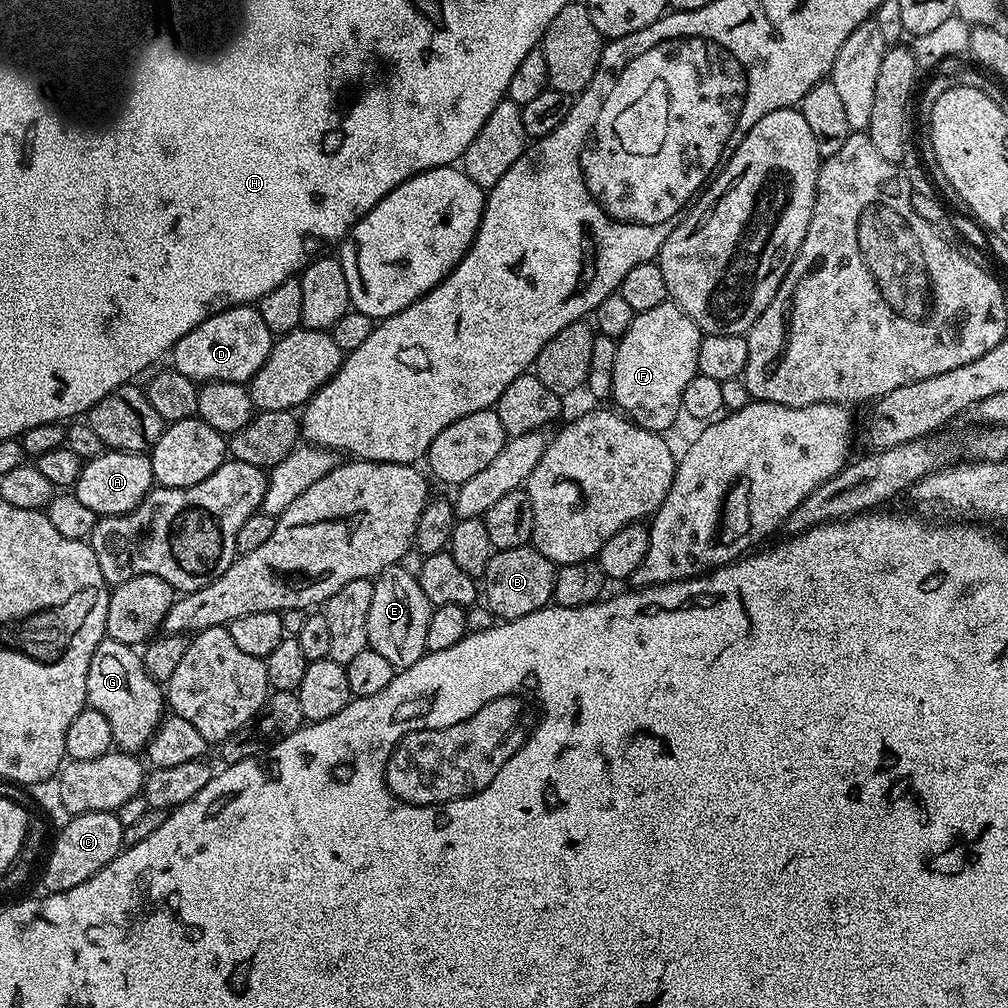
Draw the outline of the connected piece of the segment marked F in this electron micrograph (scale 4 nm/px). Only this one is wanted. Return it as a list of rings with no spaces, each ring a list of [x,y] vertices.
[[[671,302],[654,306],[654,310],[637,312],[630,322],[626,334],[616,340],[616,357],[614,358],[614,374],[612,375],[611,399],[616,400],[615,407],[632,423],[642,426],[651,432],[667,433],[667,428],[681,415],[682,390],[686,390],[686,382],[697,376],[698,346],[702,339],[700,328],[681,308]]]

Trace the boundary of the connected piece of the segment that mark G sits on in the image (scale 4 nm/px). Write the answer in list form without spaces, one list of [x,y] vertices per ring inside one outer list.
[[[103,640],[98,650],[94,650],[94,658],[90,658],[86,690],[90,707],[109,720],[112,742],[117,749],[133,754],[147,749],[152,733],[166,715],[166,696],[146,670],[143,655],[133,645]]]

